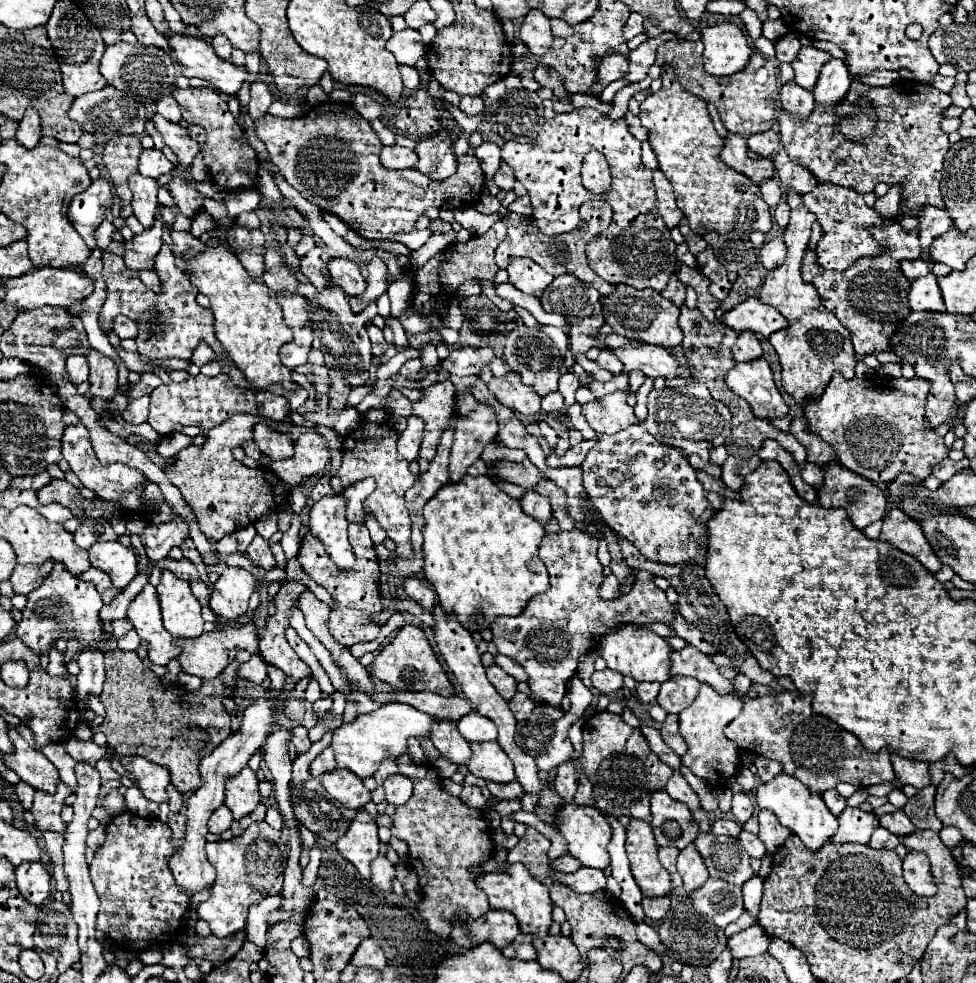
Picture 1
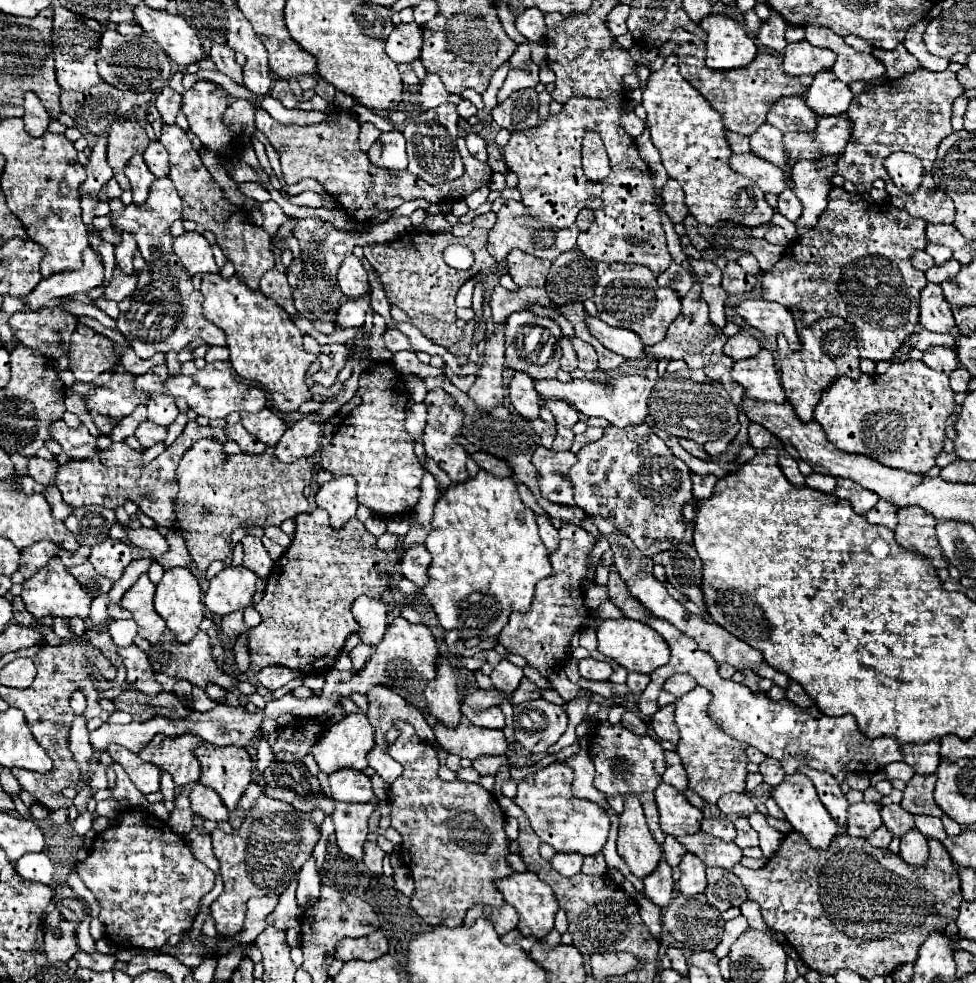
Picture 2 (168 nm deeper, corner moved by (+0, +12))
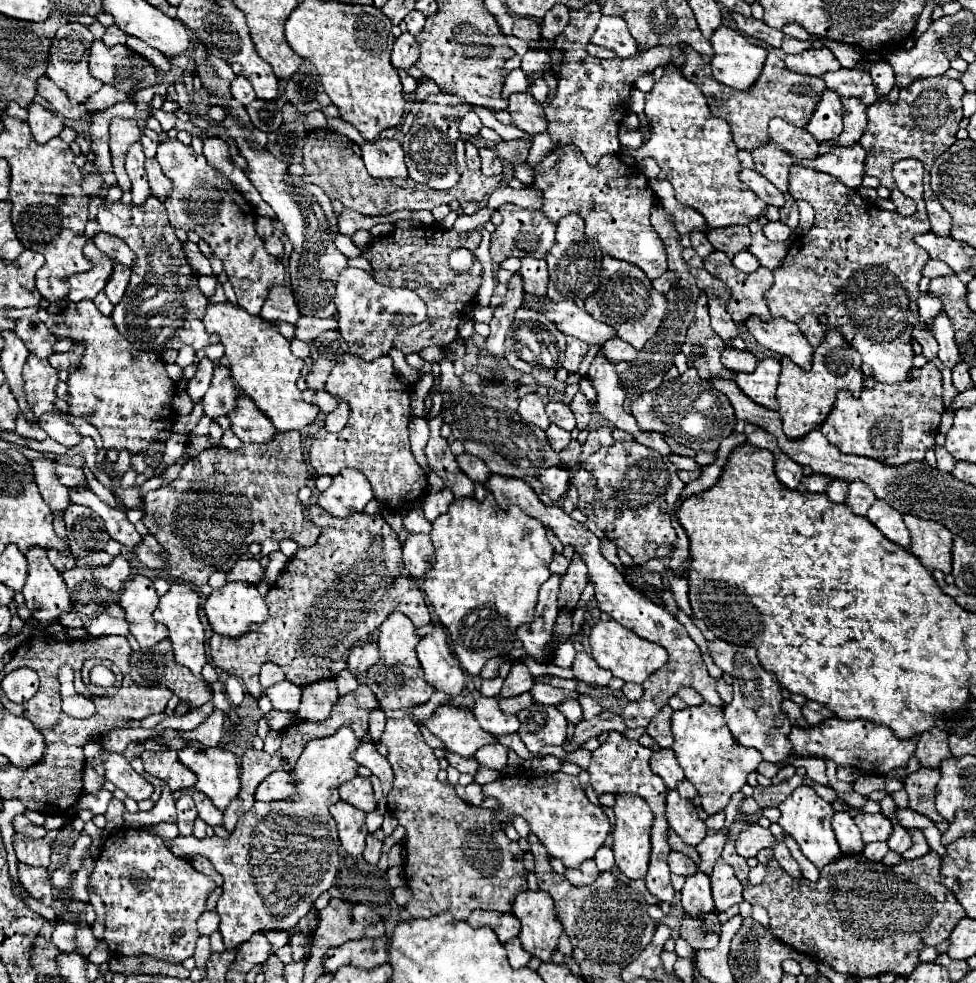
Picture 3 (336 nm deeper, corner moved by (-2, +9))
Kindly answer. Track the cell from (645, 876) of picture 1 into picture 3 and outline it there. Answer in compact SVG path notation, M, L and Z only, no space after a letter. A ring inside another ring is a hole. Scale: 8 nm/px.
M619 794L615 798L613 812L615 812L615 828L613 828L615 862L629 880L643 878L647 874L647 864L649 864L649 854L651 854L649 838L651 838L651 826L653 826L653 812L641 796L627 796L627 794Z

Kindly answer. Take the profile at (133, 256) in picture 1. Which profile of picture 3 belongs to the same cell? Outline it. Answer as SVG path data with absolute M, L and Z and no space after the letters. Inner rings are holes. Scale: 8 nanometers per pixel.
M115 264L113 274L111 274L111 278L109 278L109 282L107 282L105 290L103 290L105 296L113 304L117 304L123 298L123 292L127 290L127 284L129 284L129 274L131 274L131 268L121 266L121 264Z

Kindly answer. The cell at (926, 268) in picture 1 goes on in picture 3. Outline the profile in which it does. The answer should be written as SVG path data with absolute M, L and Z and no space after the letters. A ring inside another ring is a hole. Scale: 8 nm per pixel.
M929 260L929 262L925 264L925 268L923 268L923 276L927 276L927 278L949 276L949 274L953 274L953 270L951 270L947 264L941 264L941 262L937 262L937 260Z

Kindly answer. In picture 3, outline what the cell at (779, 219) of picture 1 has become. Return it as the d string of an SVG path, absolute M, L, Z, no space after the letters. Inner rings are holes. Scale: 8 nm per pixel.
M791 200L791 202L787 202L781 210L779 210L779 214L781 214L781 222L783 224L787 224L789 228L797 228L797 224L799 224L799 212L797 212L797 202L795 200Z

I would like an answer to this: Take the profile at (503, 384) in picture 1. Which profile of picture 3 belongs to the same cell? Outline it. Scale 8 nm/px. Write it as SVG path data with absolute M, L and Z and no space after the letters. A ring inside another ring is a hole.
M525 394L519 400L519 414L527 422L533 422L535 426L539 426L541 430L547 430L549 424L551 424L547 414L545 414L545 402L541 400L539 394Z

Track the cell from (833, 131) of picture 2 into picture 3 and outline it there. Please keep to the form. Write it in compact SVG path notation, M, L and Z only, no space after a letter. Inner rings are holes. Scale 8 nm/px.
M842 97L843 105L843 132L837 140L837 144L827 144L823 142L819 146L819 152L825 154L825 152L831 152L835 150L837 146L849 146L853 142L857 142L861 138L861 134L865 132L865 126L867 126L867 116L865 116L865 108L867 104L863 100L855 97Z

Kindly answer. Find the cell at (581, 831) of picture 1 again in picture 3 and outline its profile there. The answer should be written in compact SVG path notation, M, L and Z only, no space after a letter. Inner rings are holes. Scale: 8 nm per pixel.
M517 772L503 774L499 780L483 786L483 798L495 798L499 802L499 808L493 810L497 828L505 830L505 824L513 822L515 816L525 818L533 834L547 848L547 854L551 858L559 858L567 868L579 868L583 860L591 860L611 832L611 824L603 808L589 802L575 776L563 772L531 776L517 776Z

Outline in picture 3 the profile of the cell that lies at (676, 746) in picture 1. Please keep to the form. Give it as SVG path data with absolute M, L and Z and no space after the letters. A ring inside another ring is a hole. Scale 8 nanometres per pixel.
M665 706L661 708L661 712L657 712L657 716L649 722L647 726L647 734L655 740L655 744L659 744L661 748L671 748L673 744L673 734L671 734L671 714L673 708Z

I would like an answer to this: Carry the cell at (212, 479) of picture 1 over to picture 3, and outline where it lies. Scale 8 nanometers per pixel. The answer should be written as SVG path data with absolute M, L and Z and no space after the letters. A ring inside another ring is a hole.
M286 432L286 433L277 433L276 436L272 439L271 442L267 444L242 444L238 449L231 451L223 446L210 447L205 449L197 458L189 460L183 464L179 476L157 488L157 490L151 490L147 496L145 496L145 508L143 508L143 522L149 530L149 534L153 534L157 538L157 542L163 546L163 550L167 552L167 566L163 568L171 578L179 578L183 582L189 582L189 584L195 584L195 586L203 586L207 584L209 576L213 572L229 572L233 568L233 564L243 558L243 554L249 552L249 544L257 542L257 544L263 544L263 540L271 538L271 540L277 540L281 542L283 538L291 538L293 542L297 542L297 546L311 546L317 542L319 538L319 528L315 524L311 524L307 518L305 518L305 506L301 504L301 500L297 498L297 492L307 484L307 466L305 466L305 460L303 460L303 450L301 450L301 442L299 442L299 432Z

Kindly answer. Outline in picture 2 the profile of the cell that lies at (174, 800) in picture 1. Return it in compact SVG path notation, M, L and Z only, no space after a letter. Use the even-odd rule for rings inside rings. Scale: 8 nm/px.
M163 771L163 775L161 775L161 793L163 793L163 799L165 799L167 811L171 811L171 809L173 809L175 789L177 789L177 785L173 783L173 777L171 777L169 773L165 773L165 771Z

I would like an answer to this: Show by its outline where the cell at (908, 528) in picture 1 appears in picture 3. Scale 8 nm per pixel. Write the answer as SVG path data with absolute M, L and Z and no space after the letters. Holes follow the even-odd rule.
M903 516L911 532L911 552L921 560L929 570L941 570L943 574L951 572L951 546L953 534L939 522L923 520L919 516Z

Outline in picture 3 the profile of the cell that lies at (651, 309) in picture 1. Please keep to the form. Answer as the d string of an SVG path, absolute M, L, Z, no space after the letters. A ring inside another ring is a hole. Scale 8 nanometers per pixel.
M603 256L603 266L599 272L599 284L593 294L585 298L585 310L603 324L609 324L617 336L629 342L635 350L641 350L645 342L657 332L663 316L667 314L667 300L661 292L651 286L651 280L637 266Z

